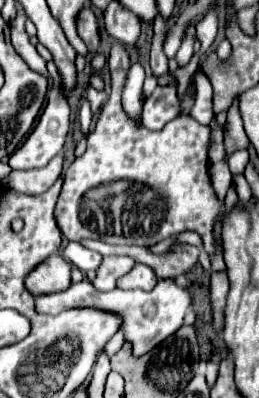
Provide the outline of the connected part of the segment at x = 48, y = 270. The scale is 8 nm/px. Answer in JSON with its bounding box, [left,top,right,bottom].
[26,253,72,295]

